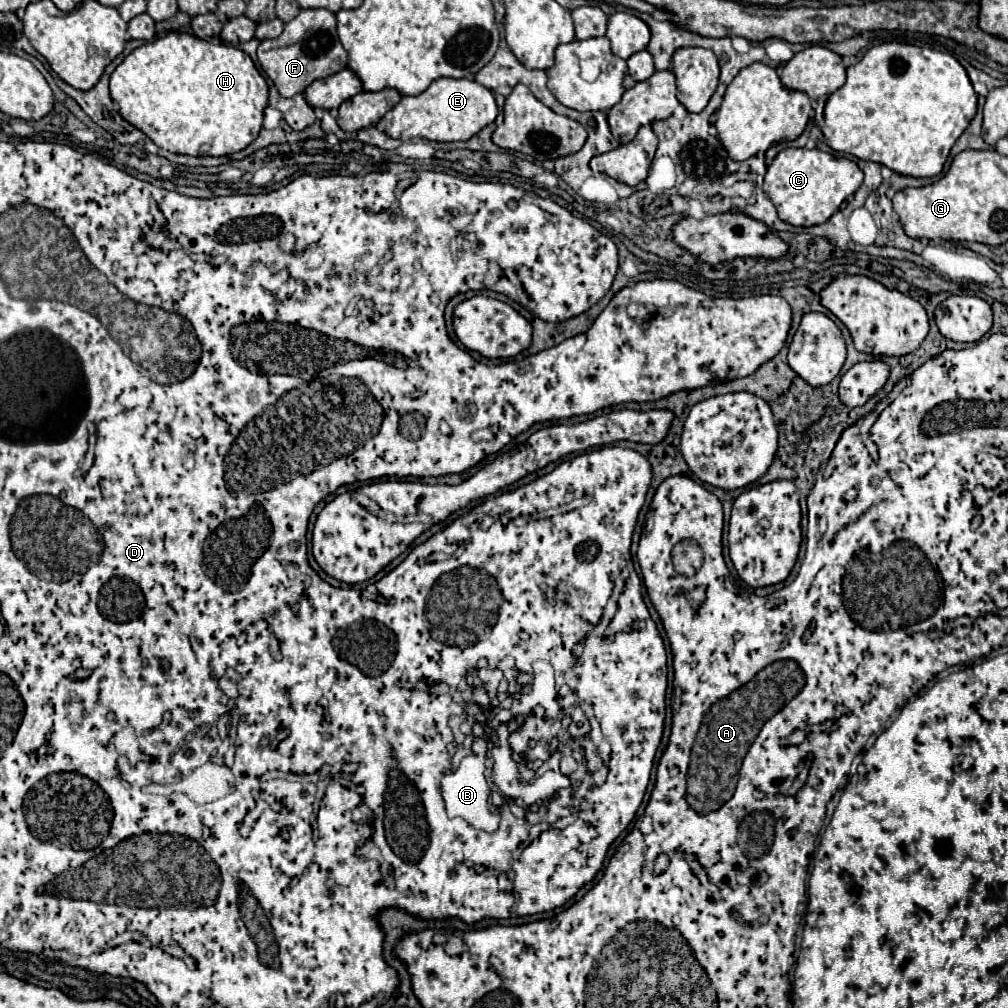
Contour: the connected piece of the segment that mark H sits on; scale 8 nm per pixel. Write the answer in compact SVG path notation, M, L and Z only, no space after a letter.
M178 31L134 49L112 73L110 95L130 125L178 155L220 157L246 149L258 137L268 105L266 79L248 53Z

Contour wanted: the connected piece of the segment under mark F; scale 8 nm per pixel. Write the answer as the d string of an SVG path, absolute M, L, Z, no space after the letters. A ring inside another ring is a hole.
M304 9L276 39L264 39L258 47L258 61L266 75L274 81L282 97L302 93L312 81L324 79L346 67L346 51L336 37L336 15L328 9ZM342 63L342 65L340 65Z

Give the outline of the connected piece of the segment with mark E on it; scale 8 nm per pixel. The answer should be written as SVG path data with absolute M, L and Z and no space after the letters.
M440 77L436 81L430 83L430 87L416 95L416 97L402 97L398 105L394 105L386 115L384 115L384 131L392 137L392 139L400 139L400 141L410 141L410 139L430 139L430 141L466 141L470 137L474 137L478 131L482 131L486 125L494 123L499 109L496 107L494 95L488 87L482 87L480 83L472 81L472 79L448 79L448 77Z

